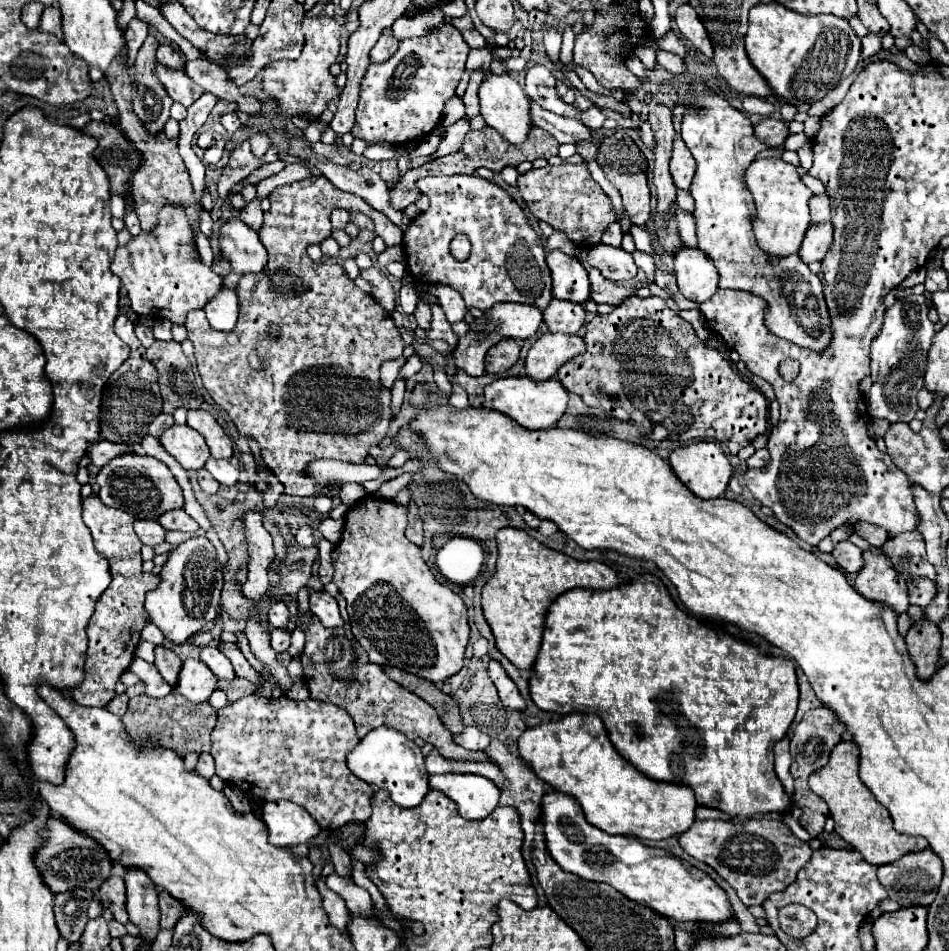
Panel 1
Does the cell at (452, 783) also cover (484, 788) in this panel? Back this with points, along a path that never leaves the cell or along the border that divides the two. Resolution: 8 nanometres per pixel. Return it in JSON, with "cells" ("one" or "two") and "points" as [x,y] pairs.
{"cells":"one","points":[[468,785]]}

